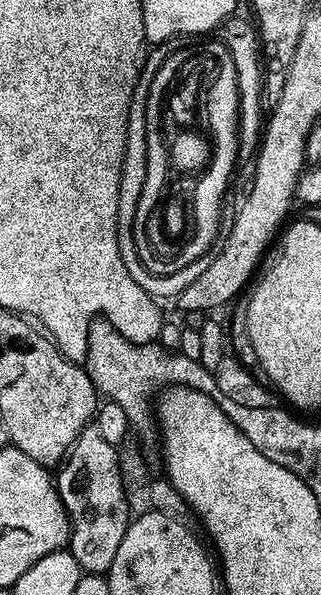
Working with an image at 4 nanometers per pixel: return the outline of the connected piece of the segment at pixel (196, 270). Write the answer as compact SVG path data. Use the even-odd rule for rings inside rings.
M188 35L176 36L154 45L148 51L148 54L144 57L143 67L139 72L137 86L134 87L133 101L130 102L129 106L129 125L126 127L125 158L122 160L121 187L118 195L118 249L121 252L121 262L124 263L133 280L156 300L162 300L162 298L176 299L181 291L185 290L186 286L189 286L198 275L202 275L202 272L206 271L207 267L210 267L210 263L216 258L217 251L224 248L229 232L233 230L233 223L236 222L236 210L238 208L238 203L231 201L231 198L226 199L220 205L219 228L215 233L210 249L201 258L195 259L189 266L183 267L176 274L169 275L152 272L151 269L145 267L141 262L140 255L137 254L135 232L132 226L133 218L136 216L137 199L141 196L141 189L145 184L145 175L148 169L148 92L152 88L153 78L156 77L157 70L164 64L165 58L170 56L169 50L174 50L174 52L185 51L190 43L191 40Z

